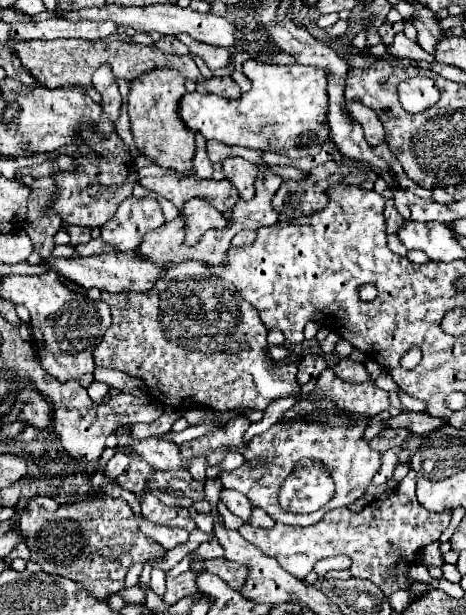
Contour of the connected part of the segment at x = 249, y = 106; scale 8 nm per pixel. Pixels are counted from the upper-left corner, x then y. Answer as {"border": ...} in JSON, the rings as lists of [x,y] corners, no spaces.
{"border":[[[246,60],[242,72],[252,80],[250,92],[236,100],[186,92],[178,102],[178,114],[188,130],[200,132],[206,140],[246,146],[260,152],[278,152],[288,158],[314,156],[330,138],[324,126],[328,116],[326,70],[312,66],[272,66],[256,60]]]}

